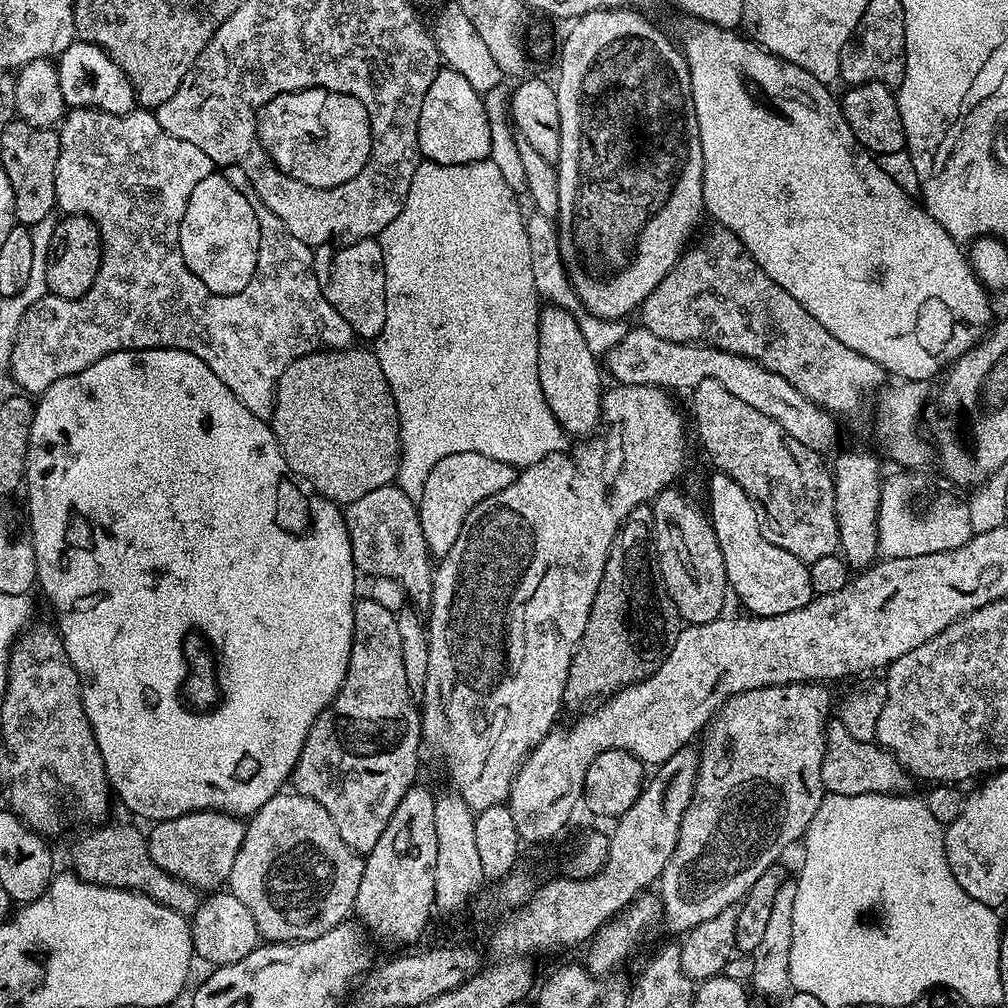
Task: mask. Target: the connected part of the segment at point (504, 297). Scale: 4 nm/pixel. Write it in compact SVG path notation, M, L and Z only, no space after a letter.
M490 159L469 164L422 162L414 170L414 178L398 218L394 218L394 222L390 222L390 226L386 226L386 230L379 234L386 274L386 322L379 336L375 337L374 351L378 366L382 366L382 374L386 374L386 382L394 394L400 419L400 465L394 483L411 500L419 502L426 478L430 478L430 470L434 470L442 458L450 458L450 454L477 452L523 470L534 462L542 462L542 458L550 454L565 451L566 433L548 408L542 394L542 382L538 382L538 322L542 301L536 295L534 270L530 270L530 238L524 229L526 216L520 213L519 202L518 196L506 186L501 171Z

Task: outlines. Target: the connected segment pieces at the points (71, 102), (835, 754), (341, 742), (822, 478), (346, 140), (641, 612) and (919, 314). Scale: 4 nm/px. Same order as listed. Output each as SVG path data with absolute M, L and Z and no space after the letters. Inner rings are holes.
M77 38L70 46L66 46L64 52L59 53L54 65L62 98L69 109L97 108L103 112L125 116L137 107L136 91L128 81L128 75L96 44Z
M838 718L828 721L824 729L824 757L822 758L822 782L828 794L904 794L914 784L913 777L908 775L907 768L902 767L890 753L879 744L858 742L850 735L850 730L842 726Z
M357 599L346 678L330 706L326 706L326 710L318 714L314 726L310 726L302 754L298 754L298 762L290 777L295 791L326 806L326 814L334 818L334 826L338 826L342 842L361 854L374 850L378 838L382 838L382 830L386 830L386 822L390 822L394 806L398 806L398 802L402 802L402 794L417 783L416 767L420 764L420 714L417 701L406 684L396 615L372 599Z
M703 380L696 388L691 389L692 412L696 415L696 428L700 431L700 444L706 455L712 459L712 468L725 472L746 494L762 509L762 534L774 546L782 546L790 554L810 565L818 558L837 555L840 547L840 535L836 525L836 489L834 476L823 464L821 453L815 452L798 443L793 436L786 434L774 418L766 418L762 410L754 410L747 402L741 402L722 386L722 382Z
M303 88L301 92L283 92L281 96L275 96L257 114L256 132L260 136L260 145L267 150L278 168L290 178L306 182L306 186L319 188L333 188L342 186L342 182L350 182L350 178L366 166L374 139L372 115L366 106L350 94L331 92L325 88Z
M639 504L621 522L610 546L606 570L598 594L594 594L594 606L586 630L572 655L564 704L583 709L654 675L660 663L668 657L681 627L680 615L668 597L657 564L652 508L648 504Z
M697 23L696 28L688 32L688 37L682 43L684 61L688 64L688 73L692 76L692 101L696 111L696 121L702 142L702 166L704 167L704 181L702 194L704 195L704 210L717 224L726 230L738 234L742 246L746 246L748 253L790 294L790 298L798 298L842 346L850 346L850 350L858 350L870 362L878 362L889 377L905 380L924 380L936 371L941 371L940 364L947 365L957 360L976 347L984 339L993 323L992 304L988 301L989 289L980 283L976 272L972 268L972 261L966 255L961 245L940 225L935 218L918 202L917 197L906 194L902 186L897 186L890 179L890 174L882 170L879 159L867 150L861 150L846 122L844 112L840 109L837 97L832 97L829 85L822 83L814 74L802 70L802 66L794 66L794 62L786 62L772 52L767 52L759 44L748 39L747 35L736 30L720 28L717 24Z

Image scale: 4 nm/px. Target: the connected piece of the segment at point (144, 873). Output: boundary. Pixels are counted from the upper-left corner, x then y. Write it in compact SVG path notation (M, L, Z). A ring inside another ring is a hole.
M124 824L121 828L100 828L104 826L96 826L93 832L88 832L85 834L84 838L77 842L76 845L72 848L72 865L70 865L71 871L76 873L81 879L85 880L86 883L94 883L98 886L102 887L114 887L114 888L124 888L127 891L137 892L142 895L149 896L149 898L153 899L154 902L161 903L162 906L169 907L170 910L177 911L178 914L190 918L196 913L196 907L199 906L202 896L197 889L193 888L192 885L187 884L186 882L182 882L178 878L174 878L170 874L166 874L164 870L160 866L158 866L158 862L154 862L154 858L150 858L150 850L148 849L148 838L147 835L143 831L139 832L138 829L135 828L132 824Z

